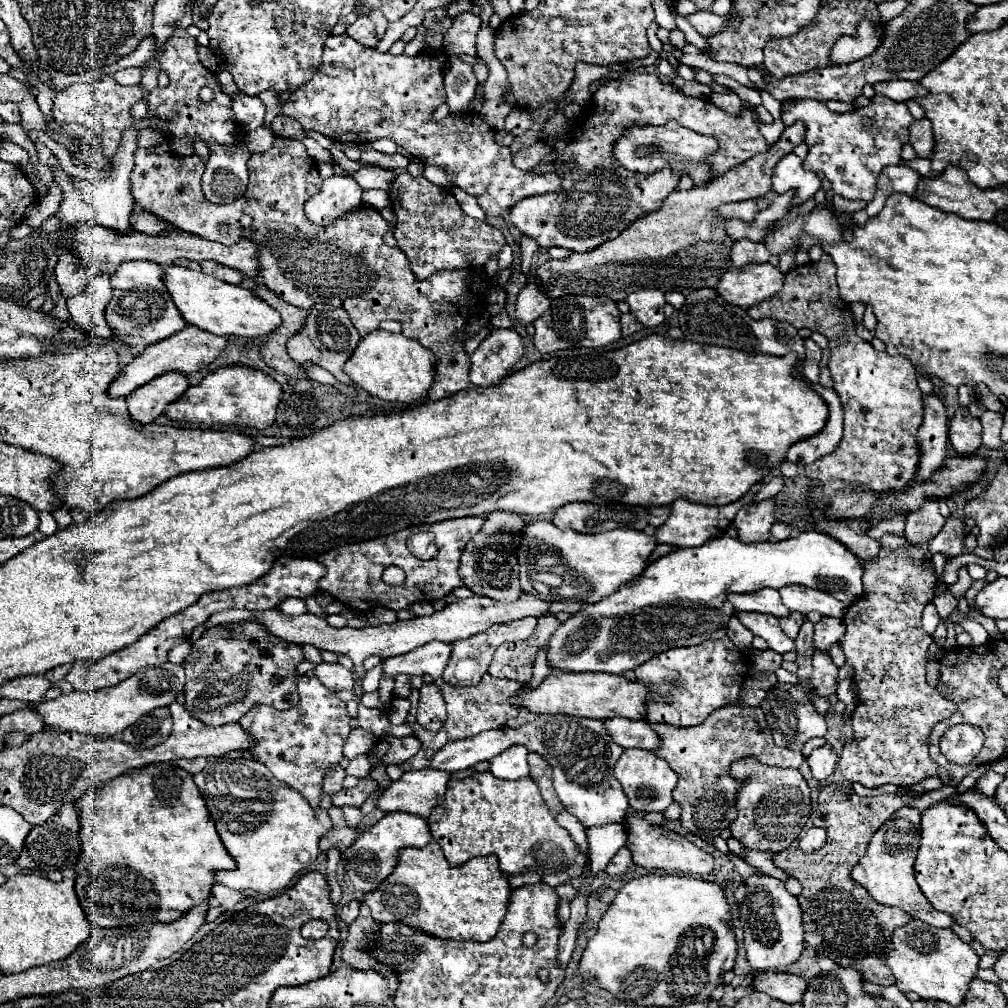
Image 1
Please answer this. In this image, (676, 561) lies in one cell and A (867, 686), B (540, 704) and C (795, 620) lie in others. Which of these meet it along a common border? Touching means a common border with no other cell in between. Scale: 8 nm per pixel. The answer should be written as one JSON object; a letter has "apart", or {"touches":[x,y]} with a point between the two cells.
{"A":{"touches":[862,586]},"B":{"touches":[587,671]},"C":"apart"}

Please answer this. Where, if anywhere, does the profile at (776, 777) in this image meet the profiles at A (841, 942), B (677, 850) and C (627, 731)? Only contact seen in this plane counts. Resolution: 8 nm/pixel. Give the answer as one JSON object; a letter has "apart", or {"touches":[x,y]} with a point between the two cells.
{"A":{"touches":[784,849]},"B":"apart","C":"apart"}

